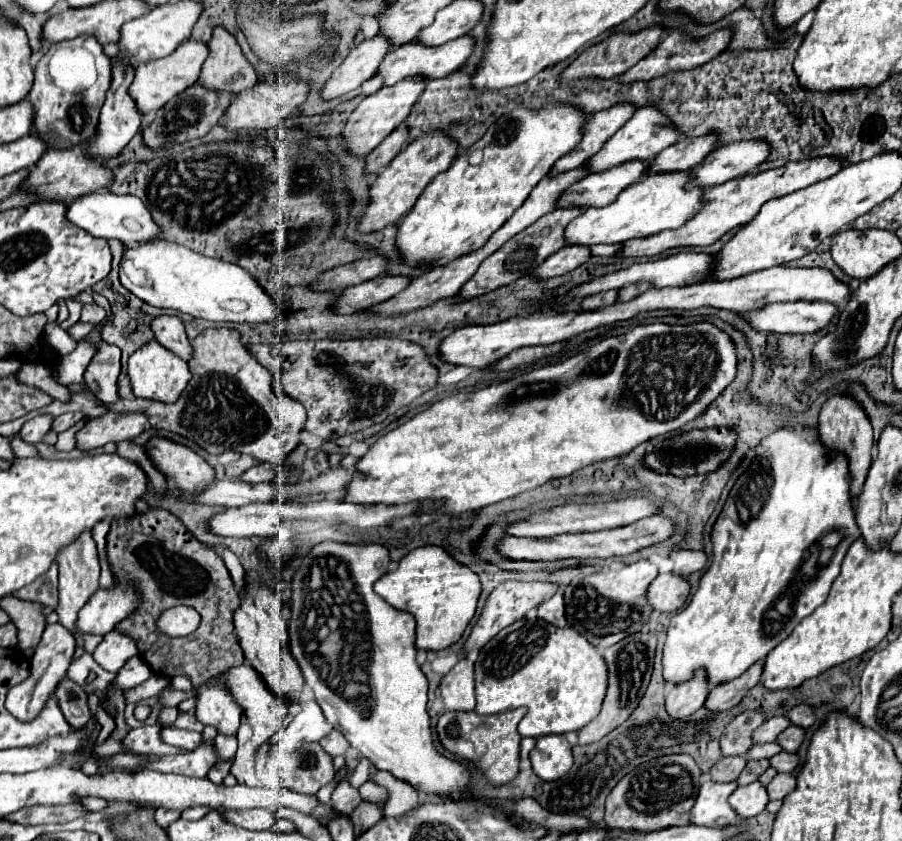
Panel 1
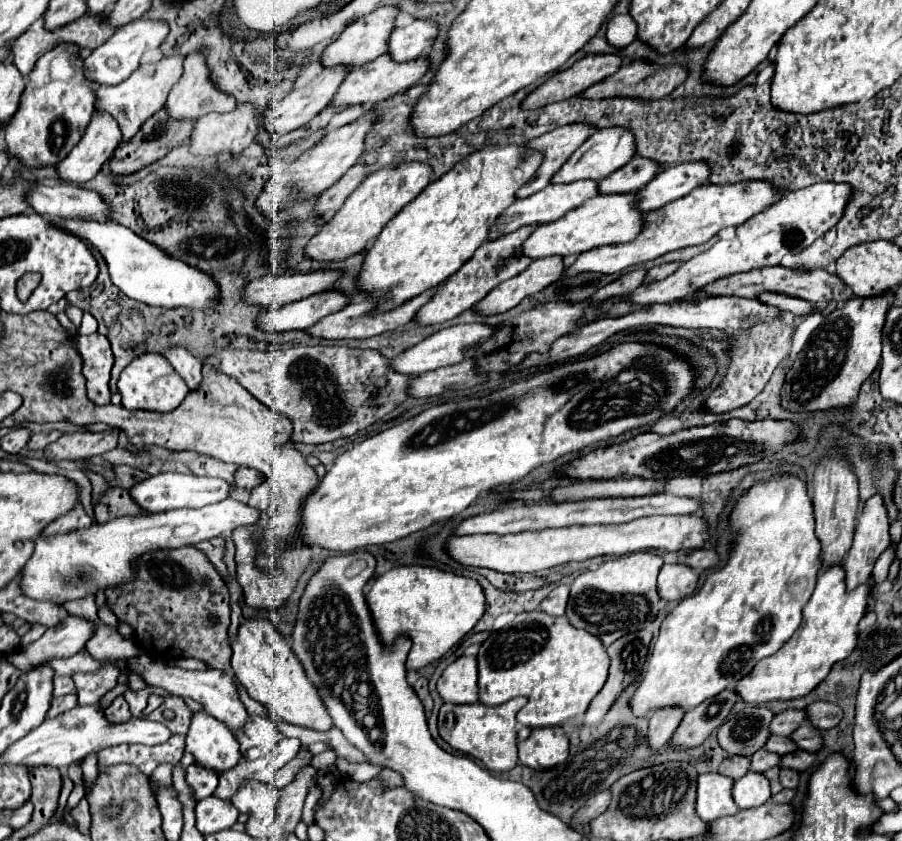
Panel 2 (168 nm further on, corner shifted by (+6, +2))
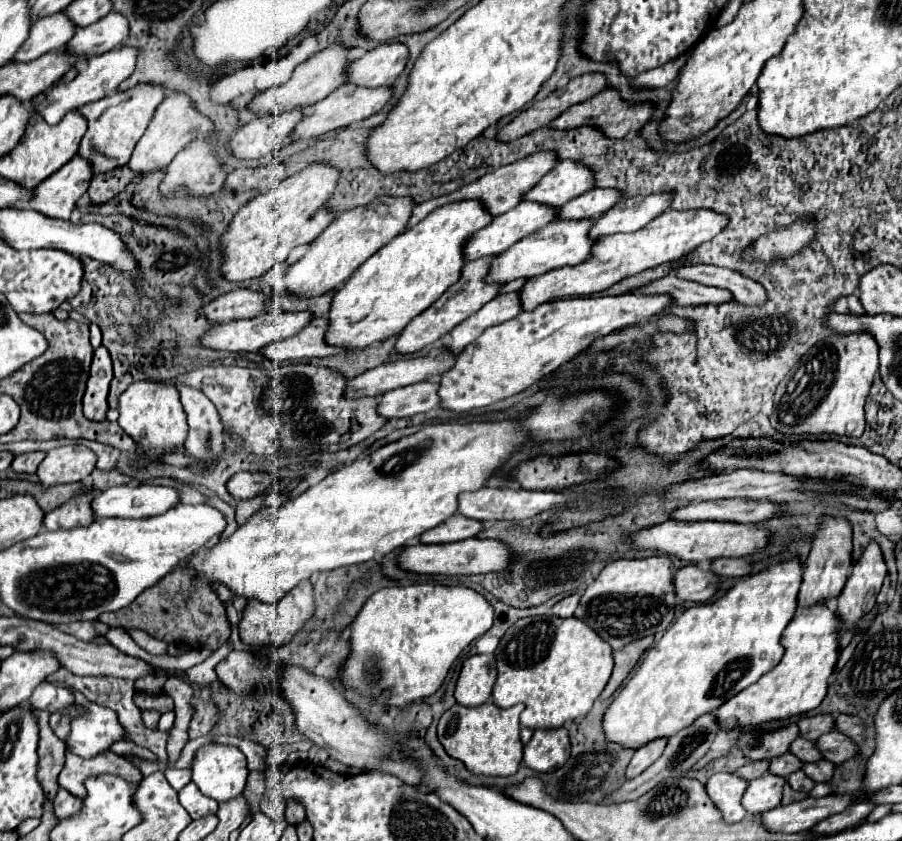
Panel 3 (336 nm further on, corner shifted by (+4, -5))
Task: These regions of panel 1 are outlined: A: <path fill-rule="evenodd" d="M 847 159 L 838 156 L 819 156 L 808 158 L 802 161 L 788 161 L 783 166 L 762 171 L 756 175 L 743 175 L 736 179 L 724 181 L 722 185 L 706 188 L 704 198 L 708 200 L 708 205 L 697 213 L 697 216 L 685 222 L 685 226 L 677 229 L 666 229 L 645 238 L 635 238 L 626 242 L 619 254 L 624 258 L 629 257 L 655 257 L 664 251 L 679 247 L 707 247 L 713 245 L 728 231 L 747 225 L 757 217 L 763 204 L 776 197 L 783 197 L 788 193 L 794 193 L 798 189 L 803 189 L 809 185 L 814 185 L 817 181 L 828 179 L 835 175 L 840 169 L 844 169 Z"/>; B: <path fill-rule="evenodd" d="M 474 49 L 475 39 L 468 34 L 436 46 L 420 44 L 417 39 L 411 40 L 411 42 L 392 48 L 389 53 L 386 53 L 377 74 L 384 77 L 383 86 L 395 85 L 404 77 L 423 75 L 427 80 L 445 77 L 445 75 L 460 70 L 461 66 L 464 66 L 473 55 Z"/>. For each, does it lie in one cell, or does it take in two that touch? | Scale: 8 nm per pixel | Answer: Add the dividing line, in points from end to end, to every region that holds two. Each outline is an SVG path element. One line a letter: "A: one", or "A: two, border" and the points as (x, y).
A: one
B: one

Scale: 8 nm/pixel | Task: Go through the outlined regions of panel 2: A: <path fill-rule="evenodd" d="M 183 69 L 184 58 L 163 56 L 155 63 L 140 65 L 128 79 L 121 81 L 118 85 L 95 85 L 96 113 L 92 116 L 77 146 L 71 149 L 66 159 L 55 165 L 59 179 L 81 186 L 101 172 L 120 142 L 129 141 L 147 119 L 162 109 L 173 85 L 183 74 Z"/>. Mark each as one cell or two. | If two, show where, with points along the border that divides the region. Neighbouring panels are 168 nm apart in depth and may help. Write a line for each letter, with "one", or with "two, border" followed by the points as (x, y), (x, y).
A: two, border (96, 113), (107, 113), (114, 120), (119, 129), (120, 141)

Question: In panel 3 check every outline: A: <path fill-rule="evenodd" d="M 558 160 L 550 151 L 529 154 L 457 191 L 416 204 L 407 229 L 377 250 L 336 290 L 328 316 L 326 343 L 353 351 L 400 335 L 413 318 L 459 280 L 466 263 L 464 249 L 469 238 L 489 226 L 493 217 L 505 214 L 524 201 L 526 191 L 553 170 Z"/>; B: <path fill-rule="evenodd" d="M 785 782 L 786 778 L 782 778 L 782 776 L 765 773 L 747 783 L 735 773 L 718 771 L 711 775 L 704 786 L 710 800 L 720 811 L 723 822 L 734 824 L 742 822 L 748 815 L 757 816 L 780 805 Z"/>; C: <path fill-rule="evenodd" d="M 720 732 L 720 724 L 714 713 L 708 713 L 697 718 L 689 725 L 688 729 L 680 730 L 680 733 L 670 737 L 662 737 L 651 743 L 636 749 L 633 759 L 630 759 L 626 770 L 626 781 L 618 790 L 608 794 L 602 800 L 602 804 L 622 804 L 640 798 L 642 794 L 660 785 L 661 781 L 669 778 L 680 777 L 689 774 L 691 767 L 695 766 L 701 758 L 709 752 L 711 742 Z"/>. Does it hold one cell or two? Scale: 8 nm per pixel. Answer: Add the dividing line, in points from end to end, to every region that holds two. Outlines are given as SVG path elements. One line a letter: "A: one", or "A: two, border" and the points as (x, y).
A: two, border (494, 216), (476, 198), (464, 198), (439, 205), (417, 223), (408, 227)
B: two, border (748, 783), (740, 800), (742, 807), (748, 814)
C: two, border (668, 739), (660, 755), (650, 765), (634, 777), (626, 779)

